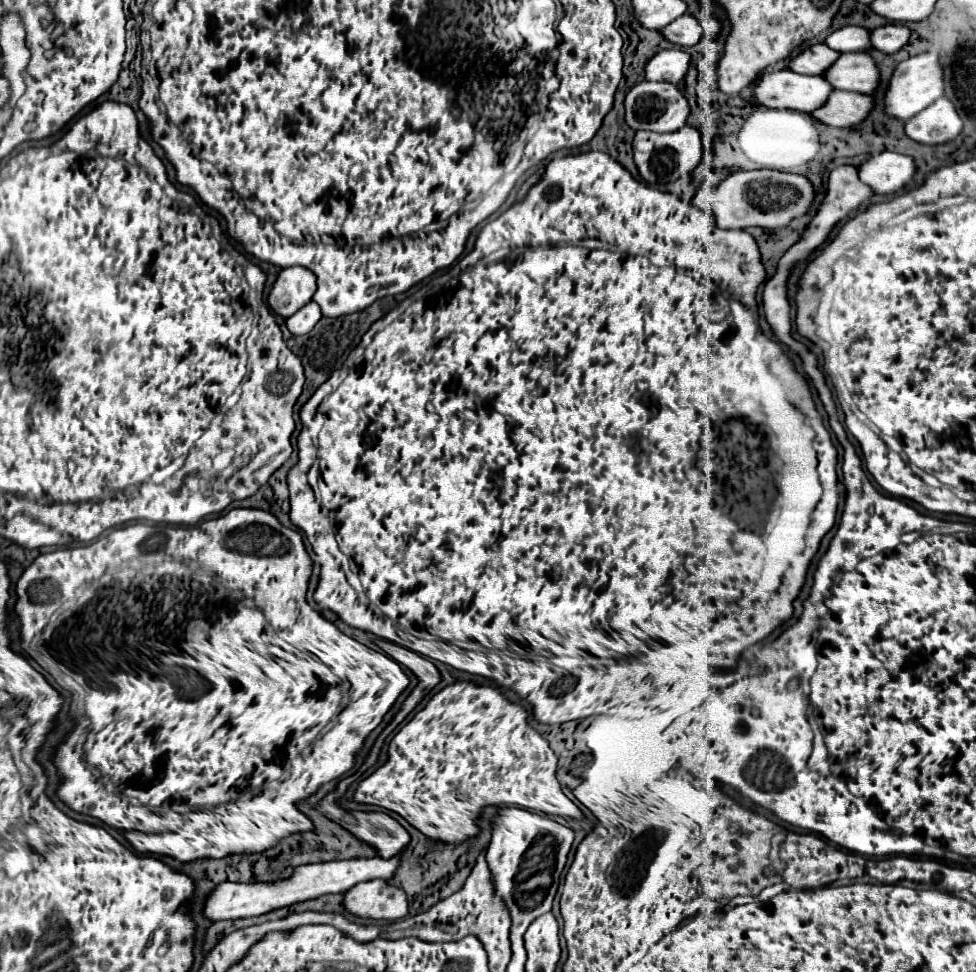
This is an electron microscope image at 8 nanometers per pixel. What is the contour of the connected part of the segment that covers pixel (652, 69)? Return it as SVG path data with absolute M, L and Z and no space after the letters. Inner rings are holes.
M680 48L660 50L646 64L646 80L670 80L678 84L690 70L690 54Z

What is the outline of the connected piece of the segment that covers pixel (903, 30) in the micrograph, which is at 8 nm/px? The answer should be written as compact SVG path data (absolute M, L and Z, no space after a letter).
M886 24L876 30L872 30L872 48L884 52L884 54L894 54L898 52L904 44L908 44L910 38L910 28L904 24Z

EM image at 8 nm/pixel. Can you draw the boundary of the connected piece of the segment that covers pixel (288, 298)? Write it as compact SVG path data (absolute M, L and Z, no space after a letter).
M292 266L284 268L278 274L278 280L268 296L270 308L288 318L296 314L302 306L306 306L316 292L316 276L302 268L302 266Z

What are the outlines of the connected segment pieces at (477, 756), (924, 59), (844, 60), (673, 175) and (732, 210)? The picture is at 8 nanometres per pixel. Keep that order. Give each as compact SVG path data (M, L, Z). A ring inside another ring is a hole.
M454 682L430 696L422 710L398 730L398 734L390 740L390 760L364 782L360 782L356 800L398 812L414 828L422 830L422 834L434 840L462 842L478 834L476 818L482 806L488 804L536 810L540 798L540 812L544 814L582 818L580 808L564 796L556 780L556 768L558 756L552 752L548 740L528 724L528 712L520 704L512 704L500 690L492 686Z
M924 52L918 56L912 56L904 62L900 62L890 78L888 90L886 90L886 112L894 118L908 120L914 114L922 112L930 104L934 104L938 98L944 96L944 78L942 78L942 60L938 54Z
M868 52L842 54L824 74L836 90L874 94L880 86L880 70Z
M692 126L680 128L670 134L640 130L634 136L632 148L634 148L634 162L638 166L640 176L652 186L662 186L666 182L674 182L674 180L682 178L684 174L692 172L702 162L702 154L704 154L702 134L698 128L692 128Z
M748 170L734 172L714 192L712 214L720 228L780 228L788 226L794 218L804 216L814 202L814 184L800 174L778 172L778 170Z

